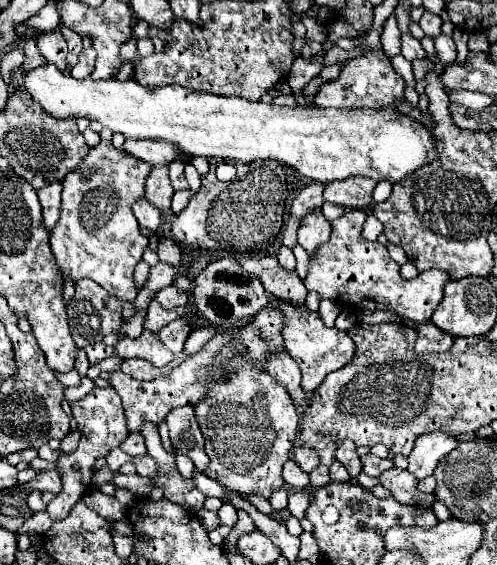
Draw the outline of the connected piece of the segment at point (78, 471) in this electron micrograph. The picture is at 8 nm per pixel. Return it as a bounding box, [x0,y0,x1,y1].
[48,388,128,522]

